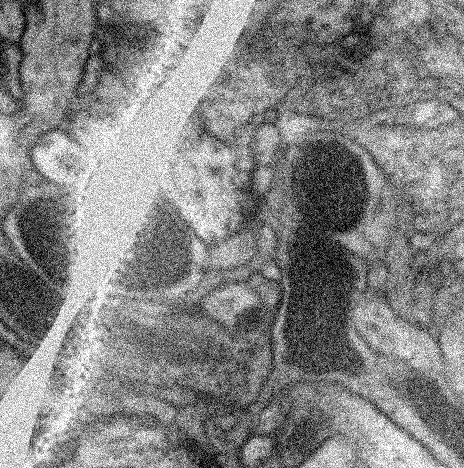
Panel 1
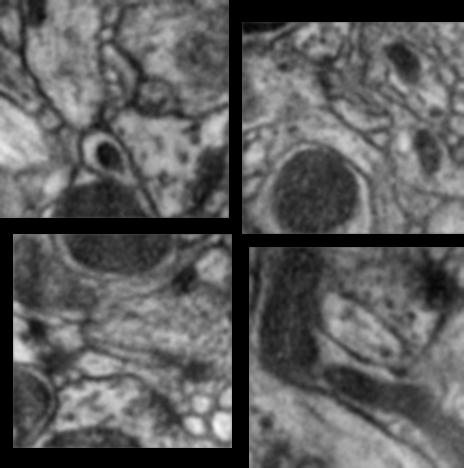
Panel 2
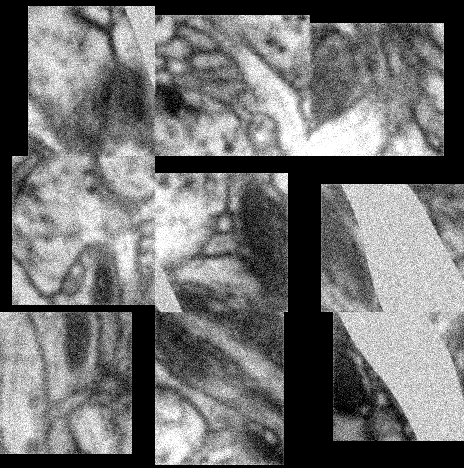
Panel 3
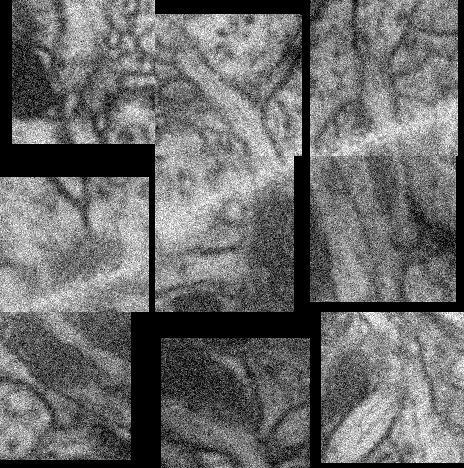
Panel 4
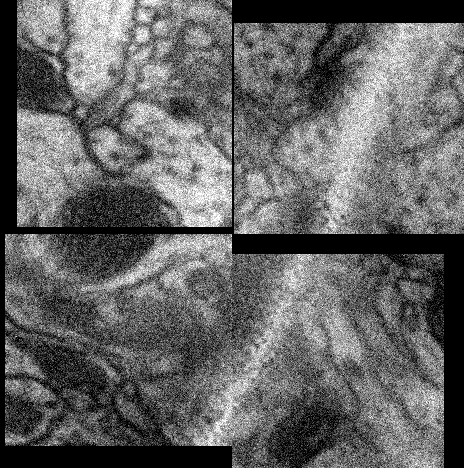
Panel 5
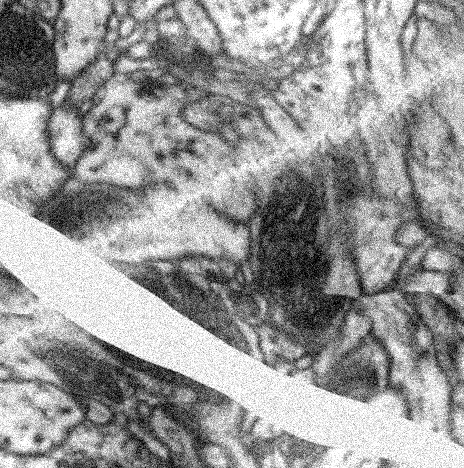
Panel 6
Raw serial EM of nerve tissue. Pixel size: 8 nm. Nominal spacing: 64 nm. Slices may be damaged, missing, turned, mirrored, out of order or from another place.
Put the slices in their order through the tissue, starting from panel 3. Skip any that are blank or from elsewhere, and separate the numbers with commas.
3, 4, 6, 5, 1, 2

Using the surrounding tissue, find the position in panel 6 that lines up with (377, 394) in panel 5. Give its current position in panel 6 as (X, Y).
(413, 353)

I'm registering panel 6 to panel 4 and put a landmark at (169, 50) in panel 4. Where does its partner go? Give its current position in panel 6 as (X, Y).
(184, 16)

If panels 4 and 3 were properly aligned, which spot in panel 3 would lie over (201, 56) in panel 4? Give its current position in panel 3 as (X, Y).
(249, 41)

